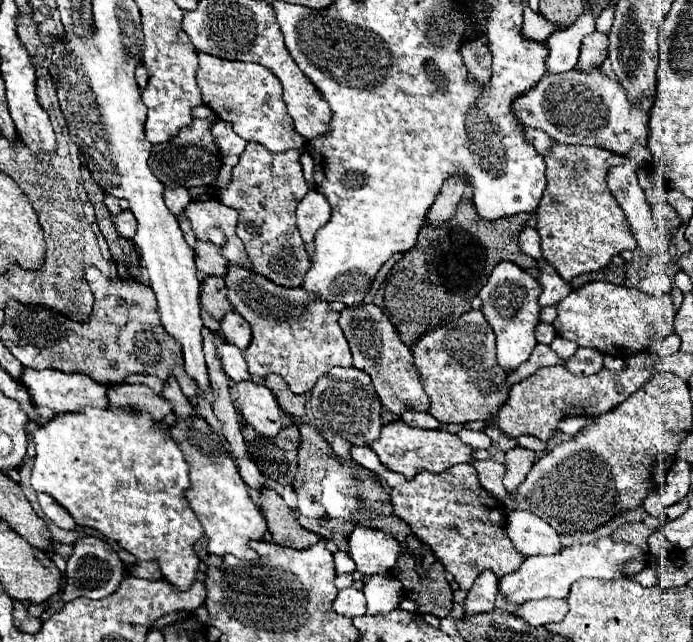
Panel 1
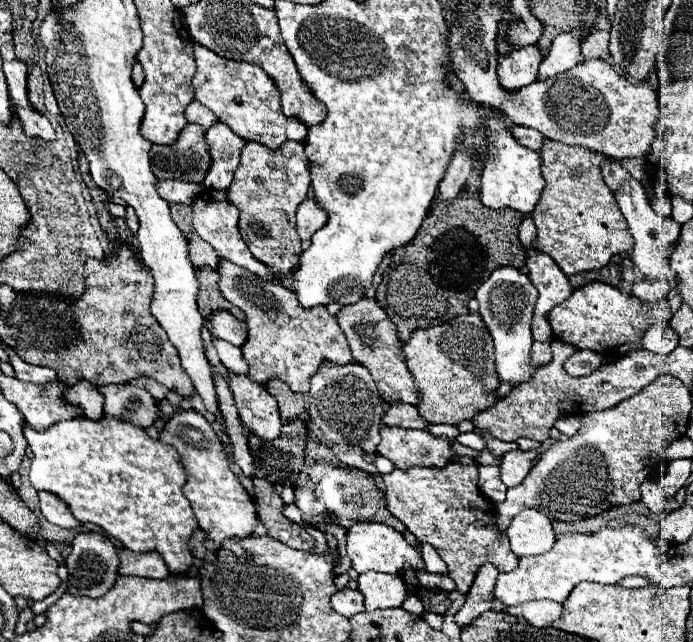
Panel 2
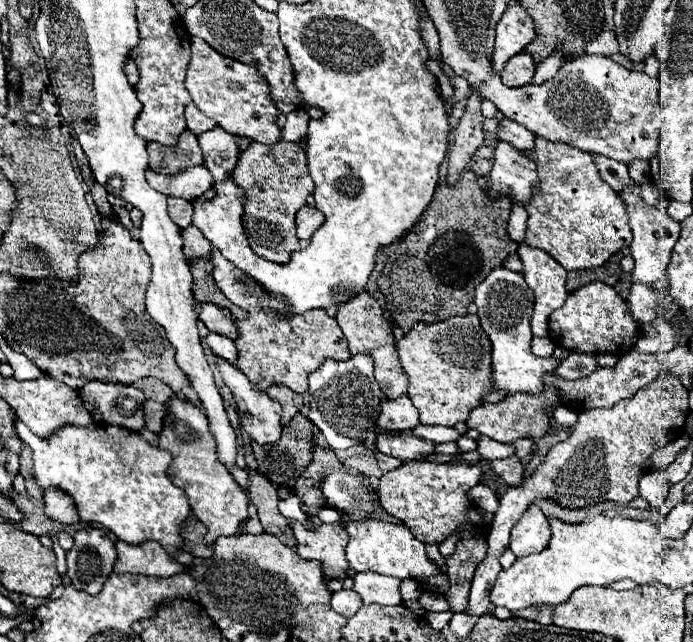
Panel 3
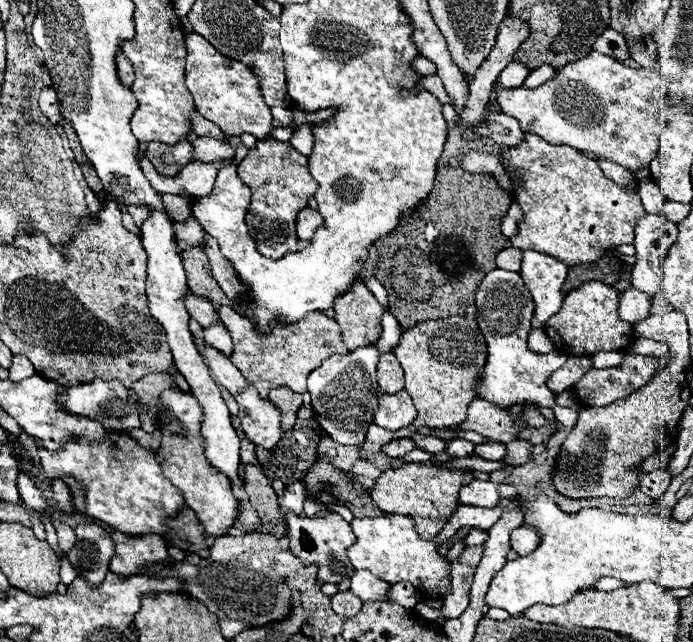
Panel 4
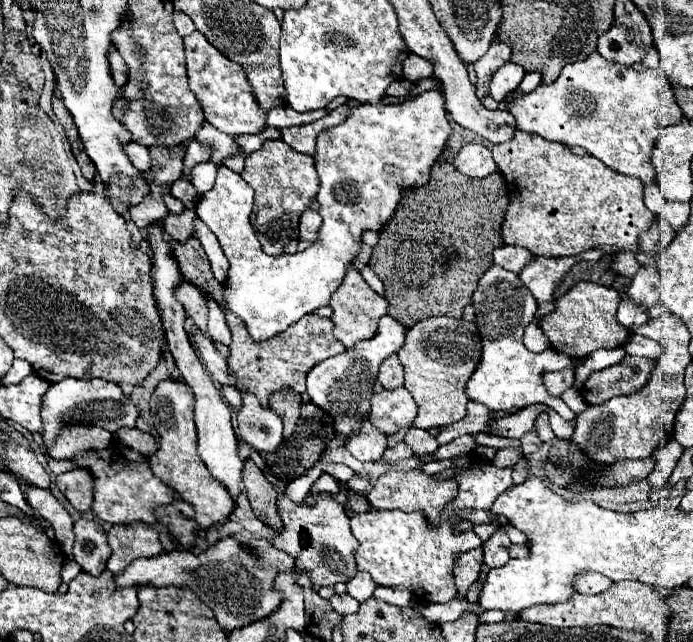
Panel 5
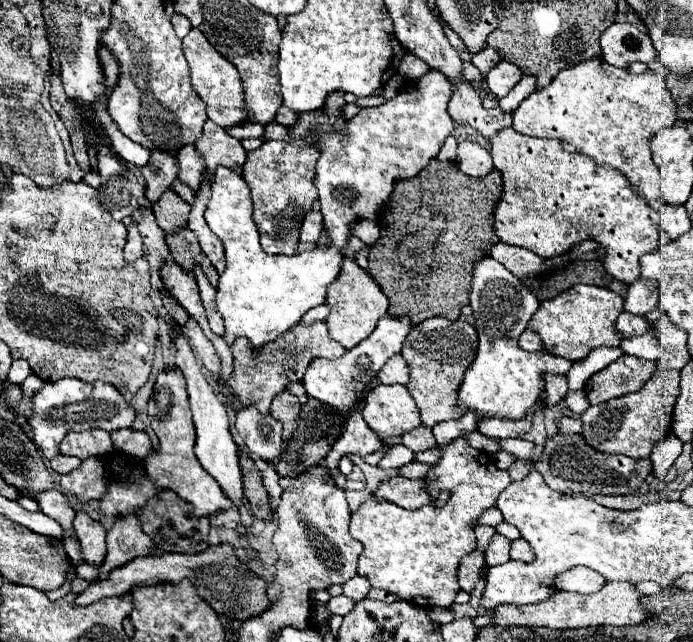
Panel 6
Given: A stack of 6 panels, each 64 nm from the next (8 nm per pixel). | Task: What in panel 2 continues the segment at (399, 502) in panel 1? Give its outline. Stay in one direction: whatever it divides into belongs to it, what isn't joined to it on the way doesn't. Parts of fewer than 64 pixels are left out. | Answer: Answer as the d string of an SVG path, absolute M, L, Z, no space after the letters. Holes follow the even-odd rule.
M446 464L444 468L408 468L392 470L382 476L386 486L386 508L406 524L418 542L432 544L440 558L448 564L448 576L454 578L456 590L466 596L478 568L486 562L510 572L518 564L518 556L510 552L506 536L488 536L488 504L478 490L478 468L472 464Z

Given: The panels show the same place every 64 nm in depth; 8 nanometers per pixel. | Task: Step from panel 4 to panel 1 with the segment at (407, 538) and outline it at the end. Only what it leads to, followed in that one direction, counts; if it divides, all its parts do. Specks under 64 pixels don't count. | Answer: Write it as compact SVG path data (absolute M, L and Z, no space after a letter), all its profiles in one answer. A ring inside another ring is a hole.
M356 526L348 536L348 554L360 574L386 574L406 552L404 546L396 542L392 534L378 528Z

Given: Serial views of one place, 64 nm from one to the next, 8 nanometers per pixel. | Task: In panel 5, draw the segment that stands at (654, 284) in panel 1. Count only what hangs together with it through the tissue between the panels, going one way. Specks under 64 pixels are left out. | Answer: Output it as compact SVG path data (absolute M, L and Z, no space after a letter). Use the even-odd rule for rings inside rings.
M622 298L620 308L618 308L618 322L620 322L630 334L634 334L636 328L640 328L640 324L646 324L646 322L648 322L648 314L646 314L646 310L638 308L632 300Z

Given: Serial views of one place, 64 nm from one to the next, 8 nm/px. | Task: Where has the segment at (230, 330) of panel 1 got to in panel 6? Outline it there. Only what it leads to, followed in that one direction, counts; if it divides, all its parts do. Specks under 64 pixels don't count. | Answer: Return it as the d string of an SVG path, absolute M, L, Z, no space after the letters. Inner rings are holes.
M164 260L160 264L160 278L164 282L164 288L184 306L184 310L194 316L200 324L200 328L204 330L204 334L212 334L208 328L208 320L200 302L200 294L198 294L198 286L192 274L184 272L184 268L178 268L178 264L174 260Z

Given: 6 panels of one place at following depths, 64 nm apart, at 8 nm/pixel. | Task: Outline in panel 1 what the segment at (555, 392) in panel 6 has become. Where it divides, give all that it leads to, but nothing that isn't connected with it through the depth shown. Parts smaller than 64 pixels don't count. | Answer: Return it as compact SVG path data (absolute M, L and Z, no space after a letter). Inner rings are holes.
M578 348L576 354L566 360L566 368L574 374L580 376L588 376L588 374L596 374L598 370L602 370L602 352L594 350L594 348Z

